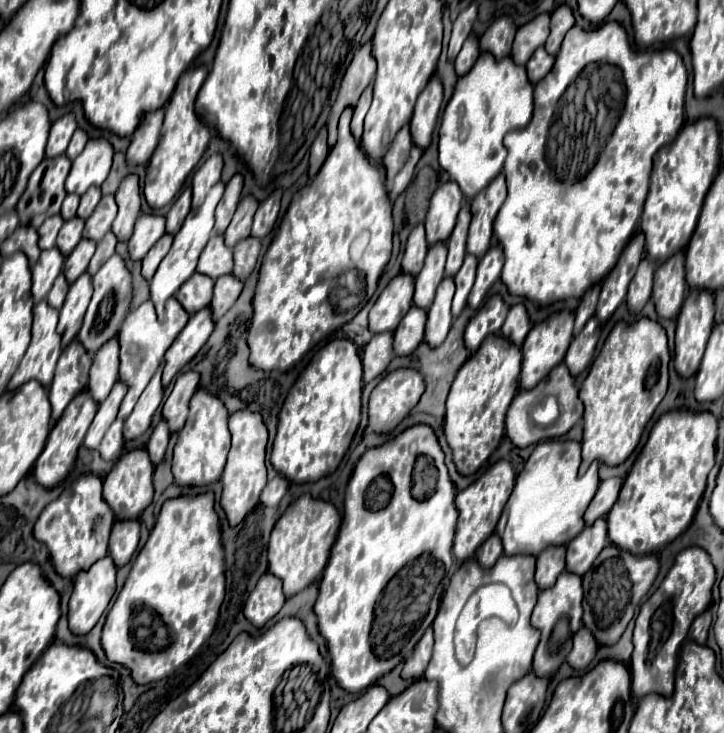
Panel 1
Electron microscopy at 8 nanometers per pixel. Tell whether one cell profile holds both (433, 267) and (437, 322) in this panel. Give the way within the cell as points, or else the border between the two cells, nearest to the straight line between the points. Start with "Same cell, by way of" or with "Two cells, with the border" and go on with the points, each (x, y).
Two cells, with the border (427, 310), (432, 306), (432, 303), (435, 299), (436, 289), (439, 287), (439, 284), (442, 282), (442, 279), (444, 279), (445, 276)

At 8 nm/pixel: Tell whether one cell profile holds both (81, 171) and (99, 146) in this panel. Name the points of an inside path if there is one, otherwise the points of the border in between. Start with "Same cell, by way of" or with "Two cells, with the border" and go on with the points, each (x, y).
Same cell, by way of (82, 165)

